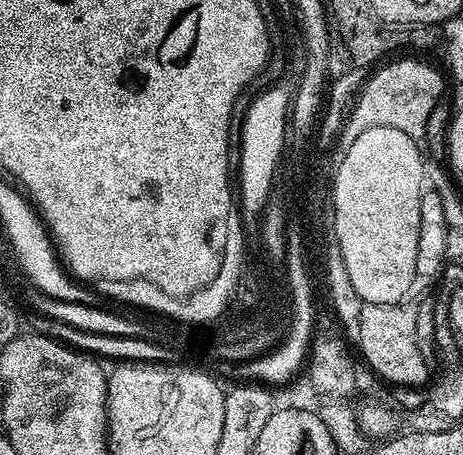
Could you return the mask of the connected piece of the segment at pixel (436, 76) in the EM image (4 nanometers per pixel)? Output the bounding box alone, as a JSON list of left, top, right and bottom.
[350,61,446,143]

